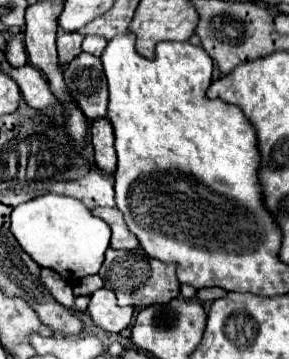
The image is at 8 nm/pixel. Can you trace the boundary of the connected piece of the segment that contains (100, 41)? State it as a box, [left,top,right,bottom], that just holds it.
[83,34,107,56]

